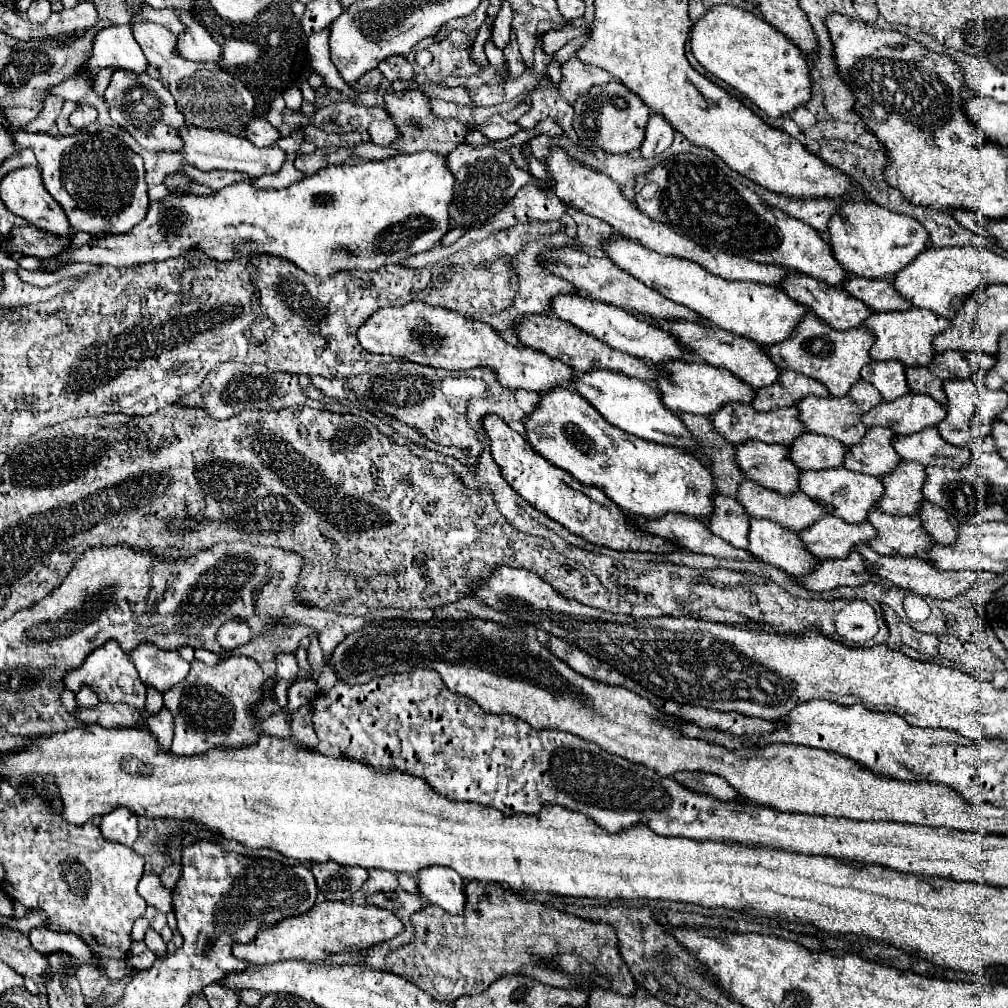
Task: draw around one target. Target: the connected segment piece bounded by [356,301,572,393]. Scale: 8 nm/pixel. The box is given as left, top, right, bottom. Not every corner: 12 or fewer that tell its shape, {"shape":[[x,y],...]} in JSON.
{"shape":[[422,301],[374,311],[368,353],[446,371],[488,367],[548,391],[572,369],[490,325]]}

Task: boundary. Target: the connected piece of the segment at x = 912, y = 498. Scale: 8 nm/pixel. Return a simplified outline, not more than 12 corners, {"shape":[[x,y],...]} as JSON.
{"shape":[[900,461],[882,477],[878,509],[918,515],[924,467]]}

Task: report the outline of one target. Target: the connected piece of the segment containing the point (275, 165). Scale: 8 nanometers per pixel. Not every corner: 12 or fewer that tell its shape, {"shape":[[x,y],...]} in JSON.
{"shape":[[188,125],[178,129],[184,163],[258,179],[286,159],[242,135]]}

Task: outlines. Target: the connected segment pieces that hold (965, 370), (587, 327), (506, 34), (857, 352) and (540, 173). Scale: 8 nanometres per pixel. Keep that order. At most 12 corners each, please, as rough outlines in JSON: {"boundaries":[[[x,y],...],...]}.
{"boundaries":[[[936,353],[926,367],[906,367],[912,393],[946,405],[942,383],[990,369],[994,355]],[[582,295],[550,311],[638,359],[682,359],[672,335]],[[498,15],[492,39],[500,49],[510,43],[512,17]],[[814,315],[764,351],[842,397],[872,361],[864,327],[836,331]],[[528,151],[524,157],[528,161],[530,175],[544,181],[548,177],[548,171],[544,171],[544,163],[536,161]]]}

